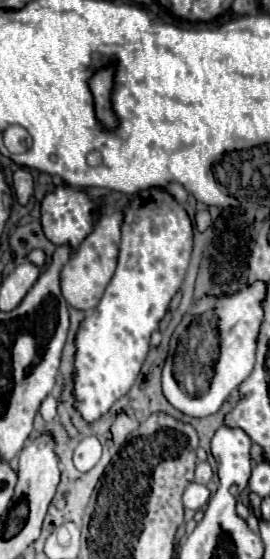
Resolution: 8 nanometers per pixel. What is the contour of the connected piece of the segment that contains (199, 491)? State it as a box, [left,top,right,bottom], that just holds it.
[182,482,210,510]

